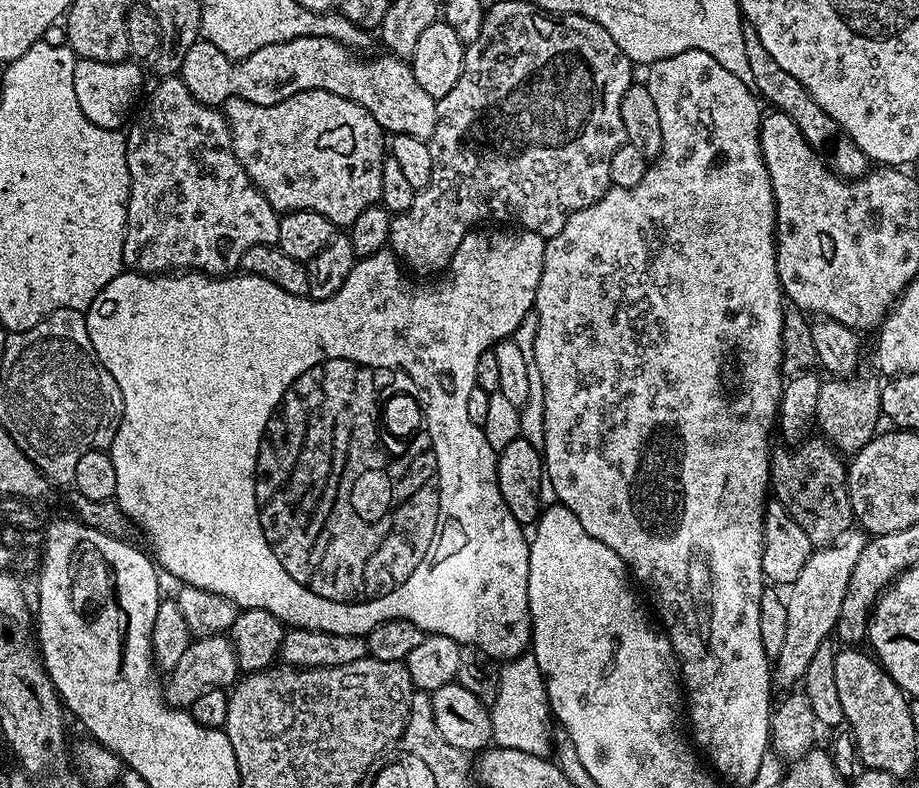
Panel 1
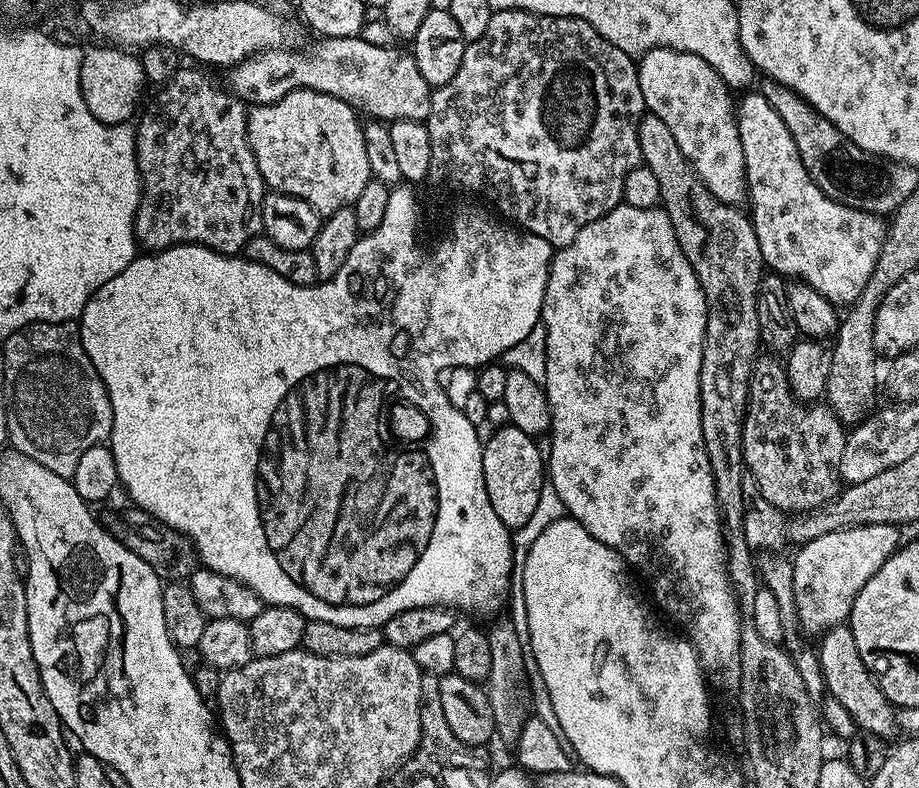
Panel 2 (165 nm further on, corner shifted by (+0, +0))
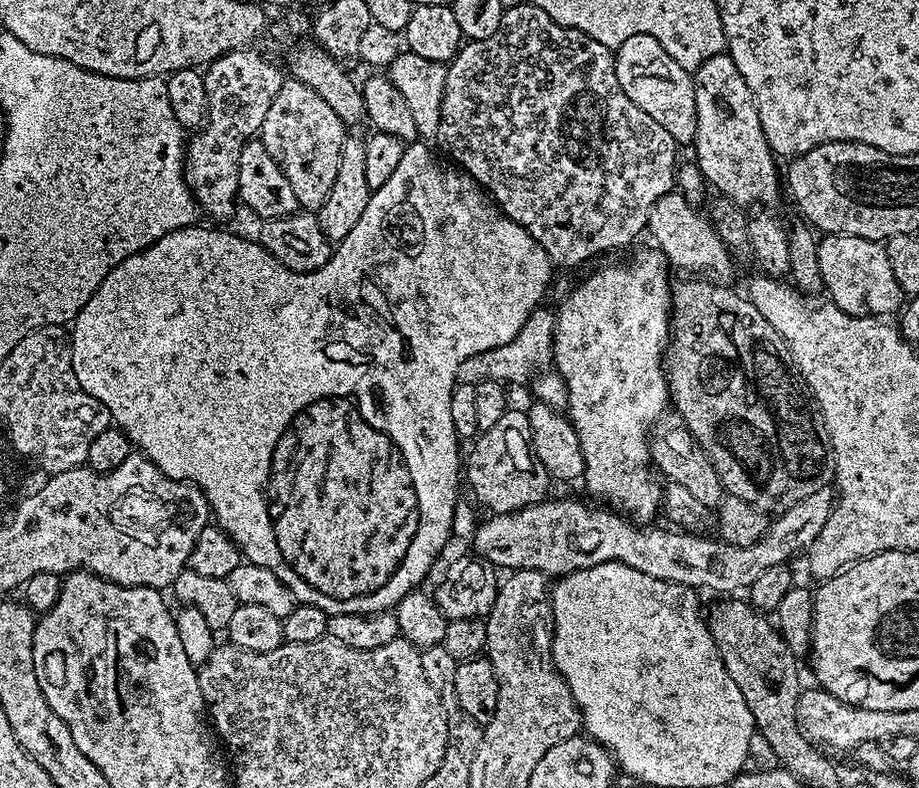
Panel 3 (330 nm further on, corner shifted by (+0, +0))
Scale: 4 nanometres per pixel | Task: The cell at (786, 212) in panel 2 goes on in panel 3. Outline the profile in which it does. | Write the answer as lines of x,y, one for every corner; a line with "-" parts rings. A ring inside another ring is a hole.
717,54
714,58
703,60
702,66
695,69
696,81
696,139
694,163
700,167
705,181
720,191
719,195
735,205
772,204
780,196
782,176
776,173
777,157
768,145
768,139
760,121
760,107
752,97
750,86
746,86
746,78
738,74
738,66
734,66
732,57

